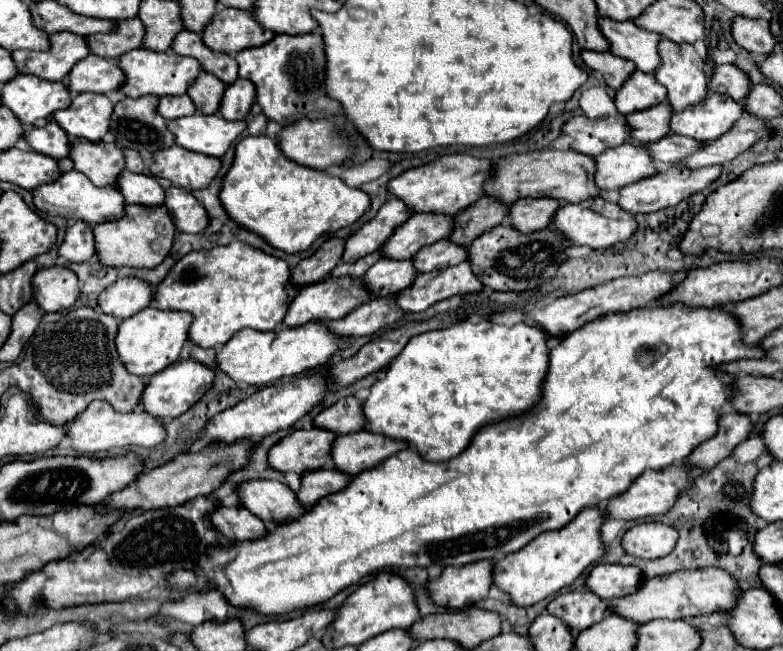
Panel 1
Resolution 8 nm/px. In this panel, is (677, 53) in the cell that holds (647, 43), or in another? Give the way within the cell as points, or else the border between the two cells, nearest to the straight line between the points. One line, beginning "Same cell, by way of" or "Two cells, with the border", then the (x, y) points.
Two cells, with the border (653, 73), (656, 71), (656, 68), (660, 67), (661, 64), (660, 53), (658, 50), (658, 46), (660, 45), (661, 39)

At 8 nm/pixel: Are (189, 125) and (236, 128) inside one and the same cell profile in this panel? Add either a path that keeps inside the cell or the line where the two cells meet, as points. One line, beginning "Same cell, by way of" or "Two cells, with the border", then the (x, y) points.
Same cell, by way of (216, 130), (233, 128)

